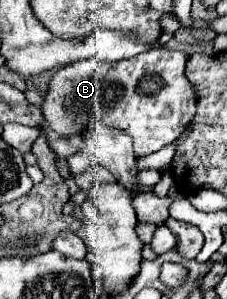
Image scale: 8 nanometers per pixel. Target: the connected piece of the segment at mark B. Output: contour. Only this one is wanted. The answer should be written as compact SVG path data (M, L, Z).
M154 47L116 63L100 63L98 59L76 61L50 77L42 115L46 115L48 127L64 139L80 137L98 121L128 133L134 141L136 155L150 155L178 139L194 119L196 95L184 75L186 59L182 51Z

